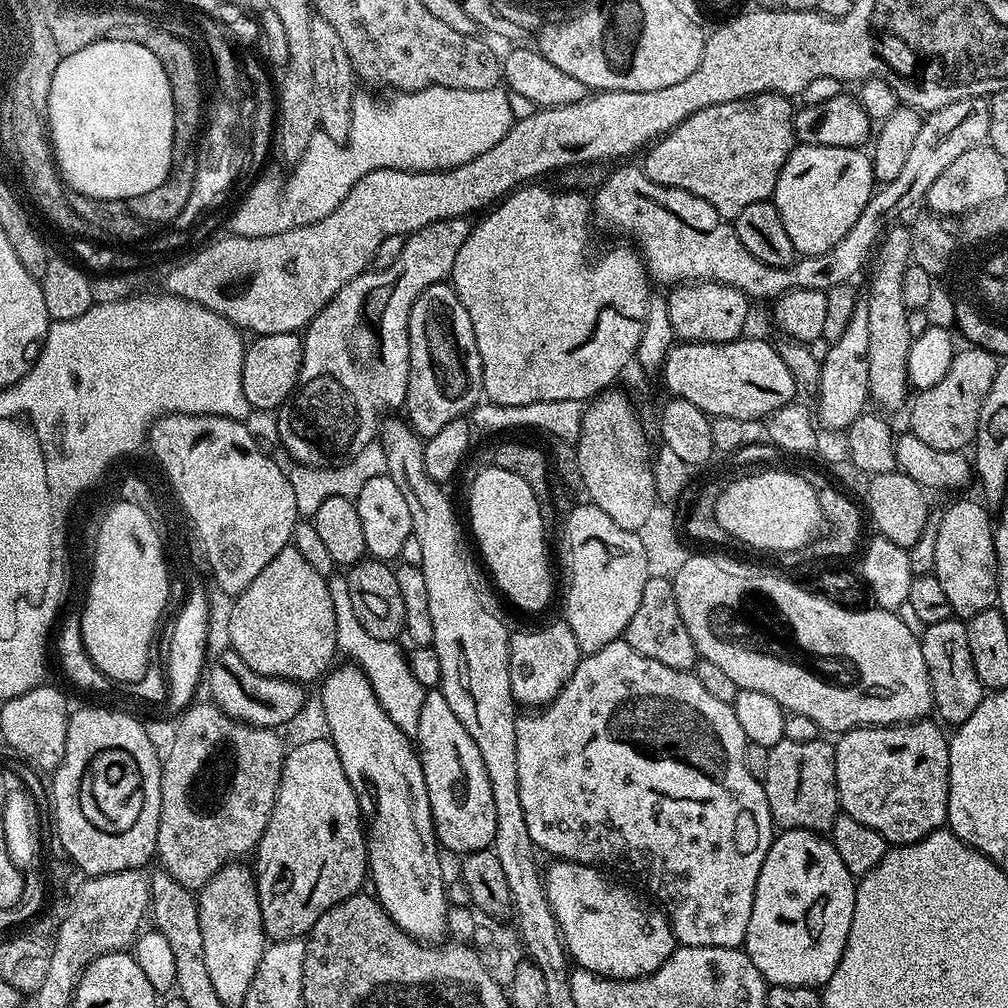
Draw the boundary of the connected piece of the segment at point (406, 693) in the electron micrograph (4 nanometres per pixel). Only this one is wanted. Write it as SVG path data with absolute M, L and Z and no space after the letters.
M333 574L327 577L330 598L334 602L334 626L336 627L336 647L344 652L349 661L355 662L366 674L378 702L398 730L402 730L410 738L415 737L418 730L418 717L422 714L425 688L418 678L414 678L414 670L408 664L408 656L399 648L396 640L375 640L371 634L362 630L362 622L354 614L354 606L350 606L350 586L344 574Z

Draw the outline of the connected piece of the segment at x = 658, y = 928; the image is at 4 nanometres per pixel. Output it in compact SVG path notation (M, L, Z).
M556 860L546 868L544 893L548 896L552 913L560 927L560 935L571 963L576 968L585 968L587 972L596 972L610 980L637 980L640 976L649 976L664 965L666 958L670 958L678 946L668 917L647 899L639 900L630 889L615 884L603 874L608 875L599 867L573 864L570 860Z

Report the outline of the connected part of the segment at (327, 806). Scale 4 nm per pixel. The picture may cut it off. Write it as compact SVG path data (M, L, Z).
M323 739L304 740L285 751L274 810L254 853L256 893L262 910L264 934L269 941L307 937L314 922L335 904L357 895L369 875L368 841L360 803L342 770L338 750L334 750L331 739Z

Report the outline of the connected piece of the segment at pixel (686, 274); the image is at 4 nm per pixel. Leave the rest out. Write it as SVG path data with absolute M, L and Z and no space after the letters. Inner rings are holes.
M971 96L970 98L962 98L958 102L950 102L950 106L942 106L942 110L931 113L920 125L918 138L914 141L914 150L910 150L909 156L906 157L906 166L902 166L902 174L898 174L896 180L885 183L883 185L884 192L877 191L873 195L868 205L864 207L864 212L858 218L858 222L854 222L854 226L846 234L846 238L842 238L842 242L838 242L838 246L834 246L826 254L800 256L795 264L790 264L787 268L772 268L768 264L763 264L758 258L754 258L754 254L750 254L750 250L746 250L746 246L742 246L736 229L731 223L716 222L720 224L706 229L705 232L700 228L695 228L692 224L687 224L672 209L671 204L665 200L670 190L666 186L651 180L644 173L643 167L640 166L618 169L597 190L596 200L594 196L594 216L597 221L604 220L606 227L617 228L620 232L628 232L635 224L640 224L638 251L644 261L644 267L649 277L655 283L657 280L660 284L668 284L667 286L679 286L685 282L708 282L713 280L722 284L733 285L749 298L757 296L758 299L769 300L769 302L775 301L783 296L785 292L795 288L828 293L834 286L842 286L855 281L854 278L863 270L864 263L867 260L869 263L870 257L873 255L874 249L882 236L880 223L883 222L884 216L890 215L899 206L900 200L916 200L919 196L920 199L927 197L930 186L939 178L942 170L946 170L946 166L950 166L950 162L954 162L954 158L959 158L960 155L966 154L966 150L981 147L987 141L988 131L990 130L990 110L988 106L989 101L985 97Z

